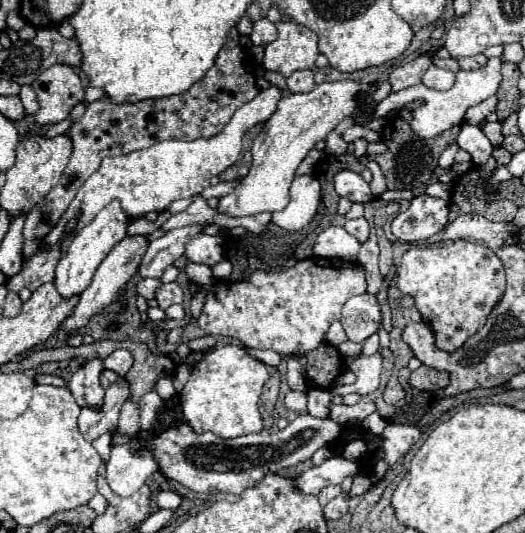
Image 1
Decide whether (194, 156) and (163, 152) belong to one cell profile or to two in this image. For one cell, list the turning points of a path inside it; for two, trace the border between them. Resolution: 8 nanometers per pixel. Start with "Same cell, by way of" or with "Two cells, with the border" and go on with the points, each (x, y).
Same cell, by way of (179, 154)

